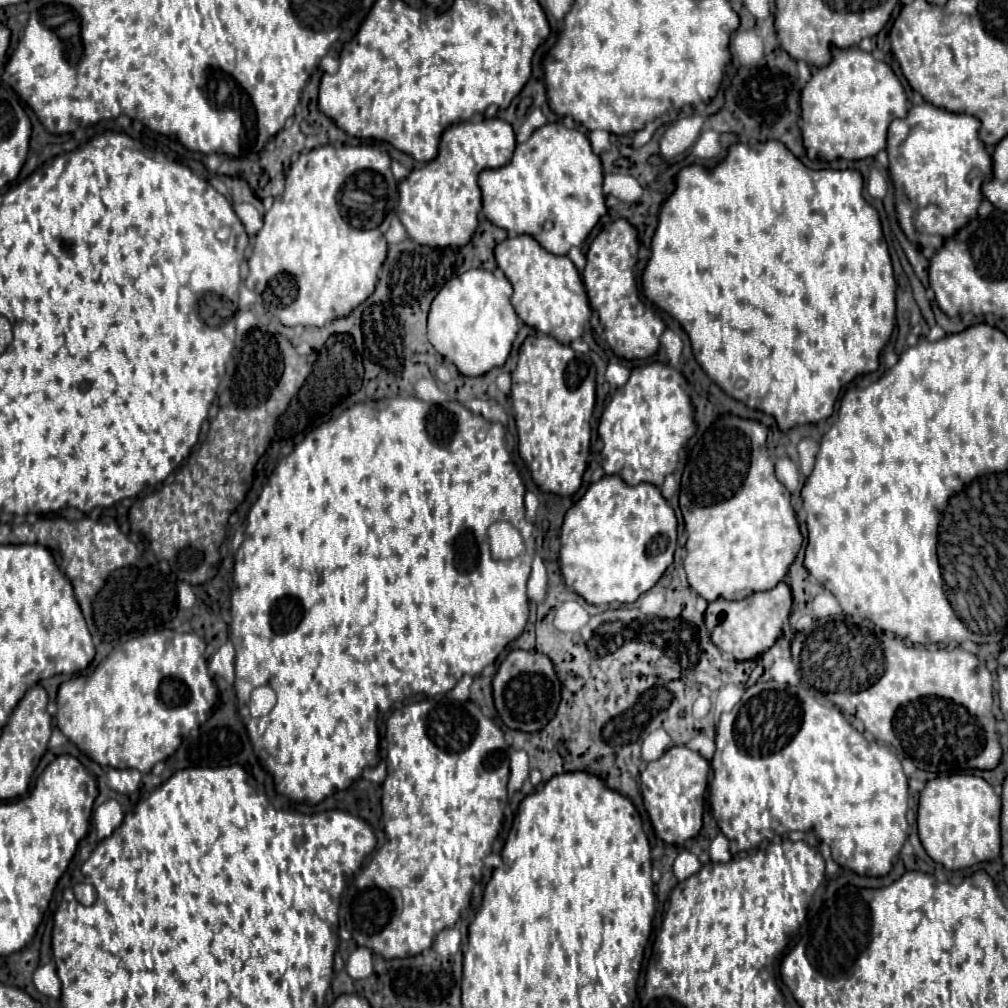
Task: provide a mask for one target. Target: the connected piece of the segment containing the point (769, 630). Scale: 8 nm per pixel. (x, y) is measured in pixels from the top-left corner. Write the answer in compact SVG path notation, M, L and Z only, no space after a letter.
M780 582L772 590L754 592L742 600L718 598L708 604L704 612L704 622L710 632L712 642L722 650L730 652L736 660L758 658L766 652L782 634L782 624L788 620L792 608L792 594L786 582Z

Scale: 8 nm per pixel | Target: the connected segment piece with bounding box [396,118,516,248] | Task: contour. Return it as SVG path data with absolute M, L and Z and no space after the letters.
M488 118L482 122L458 122L448 126L440 138L438 156L426 162L422 168L414 168L400 182L400 198L396 214L406 226L408 236L418 244L432 248L464 246L472 238L478 226L478 214L482 208L478 174L486 168L500 168L510 162L514 154L516 138L508 122L500 118Z

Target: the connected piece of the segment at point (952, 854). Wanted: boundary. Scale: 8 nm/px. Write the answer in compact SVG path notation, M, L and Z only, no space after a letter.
M952 774L928 780L918 802L918 836L924 850L934 862L946 866L948 870L960 870L996 858L1000 854L1000 806L1000 796L980 776Z

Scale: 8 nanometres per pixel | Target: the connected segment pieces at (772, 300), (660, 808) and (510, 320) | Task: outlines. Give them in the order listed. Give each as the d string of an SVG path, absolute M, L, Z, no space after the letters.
M736 142L728 148L722 162L712 168L700 164L684 166L676 174L676 188L662 202L658 210L658 226L652 236L650 260L642 272L644 296L668 312L686 330L692 342L692 354L704 372L732 398L744 402L750 408L772 414L780 430L788 430L796 424L808 424L828 418L834 412L834 402L840 390L852 382L858 374L874 372L878 368L878 356L886 346L896 320L896 280L888 254L886 240L878 212L862 196L862 176L856 170L812 170L804 166L782 142Z
M672 746L666 750L666 754L662 754L662 758L646 764L644 772L640 774L644 808L660 840L668 844L684 844L700 832L708 772L710 764L698 752L686 746Z
M474 268L474 270L468 270L468 272L460 274L460 276L454 276L450 282L446 282L446 286L442 286L442 290L436 294L436 298L434 298L432 306L430 306L430 312L428 312L428 340L430 340L430 344L436 348L436 352L440 352L444 358L448 358L452 364L456 364L456 368L458 368L464 376L482 376L482 374L486 374L488 370L492 370L494 366L502 366L502 364L506 362L510 350L512 350L512 342L514 342L516 332L518 332L518 322L516 322L518 316L516 316L516 312L514 312L514 308L512 308L512 304L510 304L510 296L512 296L512 286L510 286L510 282L508 282L504 276L496 276L494 272L482 270L482 268Z

